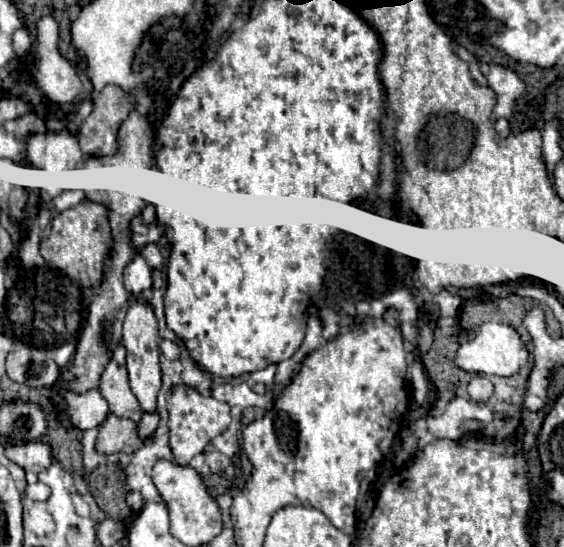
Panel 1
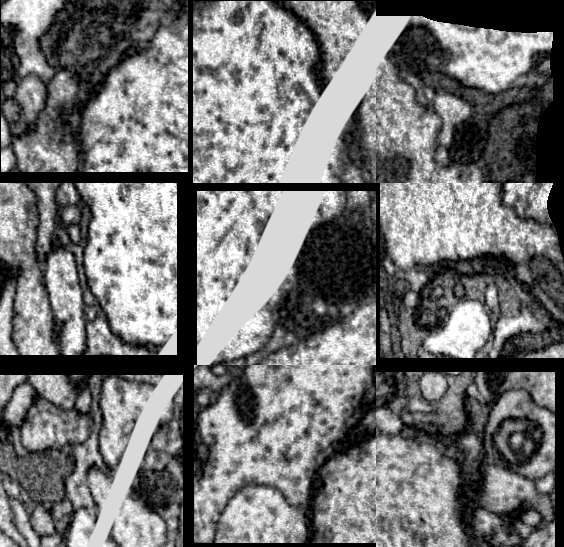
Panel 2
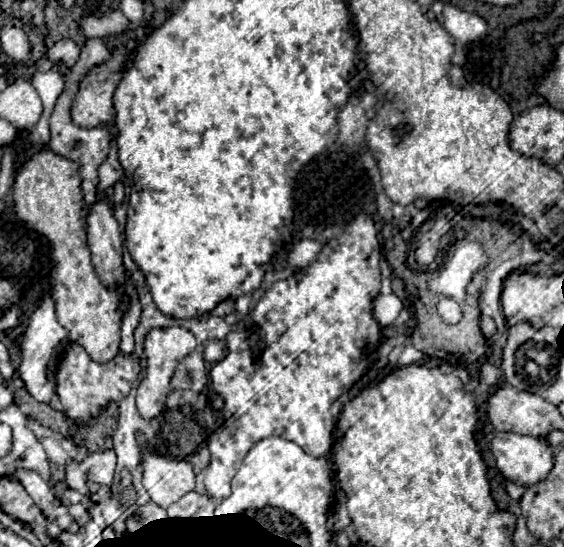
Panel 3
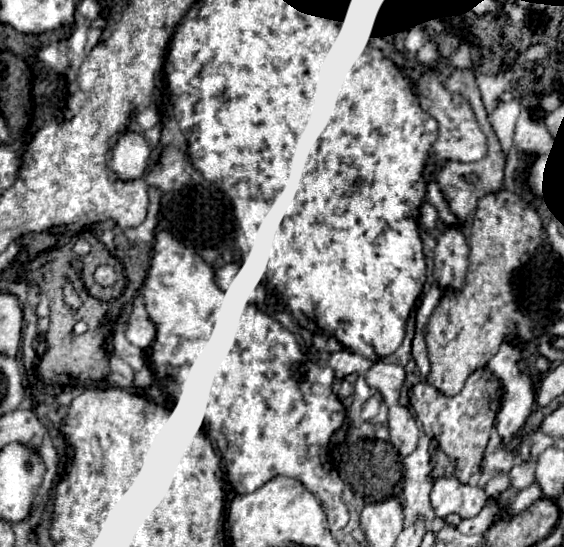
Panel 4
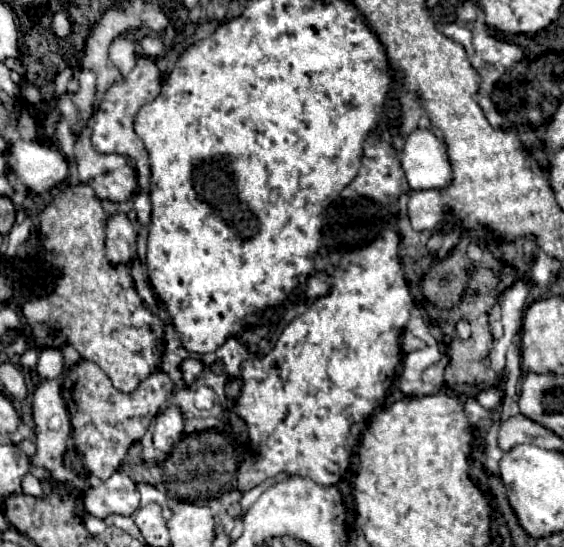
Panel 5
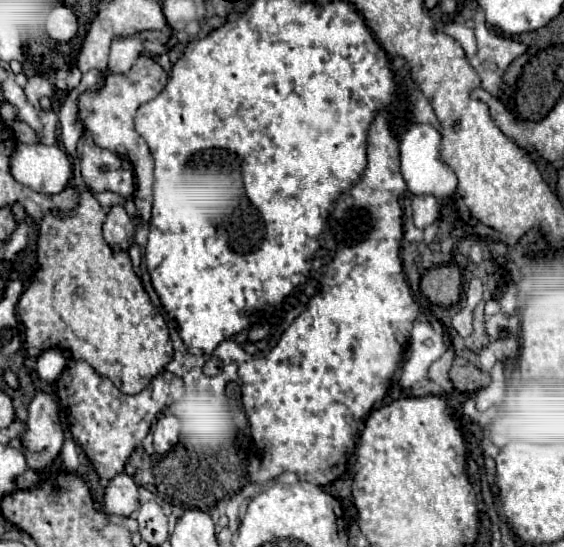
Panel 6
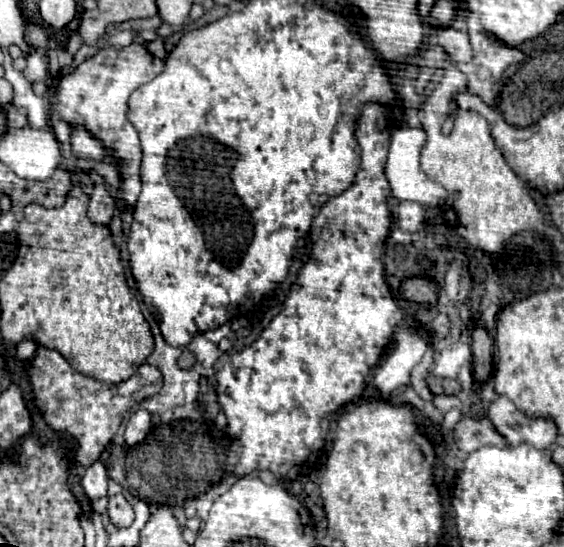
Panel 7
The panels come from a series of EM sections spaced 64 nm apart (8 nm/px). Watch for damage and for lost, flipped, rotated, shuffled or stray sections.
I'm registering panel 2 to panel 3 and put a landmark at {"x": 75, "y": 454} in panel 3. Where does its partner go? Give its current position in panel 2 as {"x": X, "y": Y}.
{"x": 34, "y": 503}

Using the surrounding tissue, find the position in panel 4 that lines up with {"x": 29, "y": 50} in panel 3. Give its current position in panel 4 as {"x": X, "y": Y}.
{"x": 521, "y": 83}

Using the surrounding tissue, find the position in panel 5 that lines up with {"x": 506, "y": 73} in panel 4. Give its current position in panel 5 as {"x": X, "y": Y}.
{"x": 70, "y": 66}

